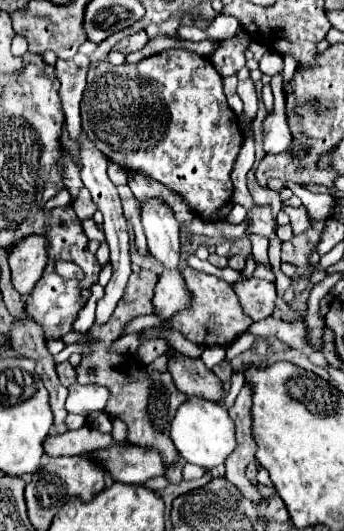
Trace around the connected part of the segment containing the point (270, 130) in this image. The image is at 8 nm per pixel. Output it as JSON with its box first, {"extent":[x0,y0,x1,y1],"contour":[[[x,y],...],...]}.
{"extent":[263,73,291,154],"contour":[[[283,73],[273,76],[270,86],[274,96],[274,109],[273,114],[269,114],[267,120],[263,122],[263,130],[265,130],[263,146],[267,154],[277,154],[277,152],[285,152],[291,146],[291,132],[285,120]]]}

